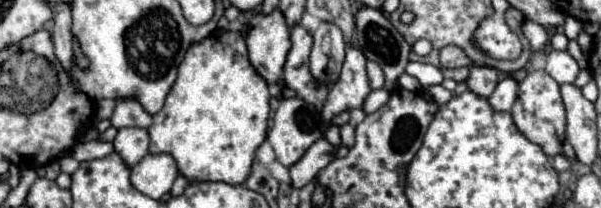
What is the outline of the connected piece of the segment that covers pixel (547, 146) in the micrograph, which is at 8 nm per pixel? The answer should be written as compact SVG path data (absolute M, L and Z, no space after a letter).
M533 71L519 83L519 97L511 109L517 129L533 143L541 145L543 151L553 157L561 153L561 143L565 141L565 105L561 99L559 83L553 81L545 71Z

